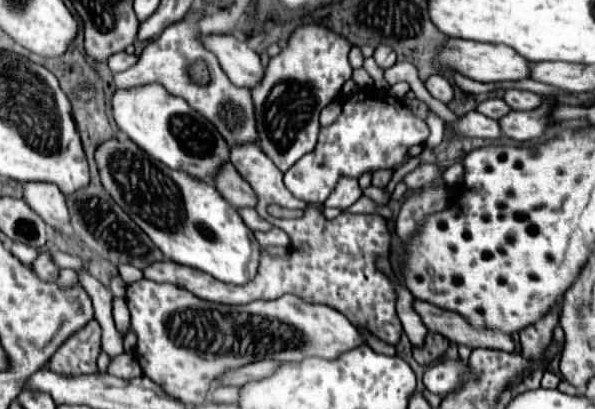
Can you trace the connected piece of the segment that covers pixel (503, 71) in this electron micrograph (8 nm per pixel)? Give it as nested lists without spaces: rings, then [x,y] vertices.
[[[450,39],[446,47],[442,49],[442,59],[452,65],[458,73],[482,81],[482,83],[500,83],[500,81],[520,81],[530,79],[532,69],[530,63],[520,57],[512,47],[508,45],[492,45],[492,43],[476,43],[476,41],[464,41],[464,39]]]

